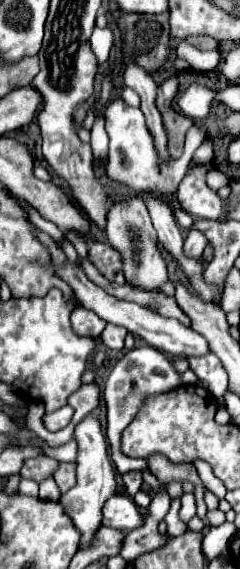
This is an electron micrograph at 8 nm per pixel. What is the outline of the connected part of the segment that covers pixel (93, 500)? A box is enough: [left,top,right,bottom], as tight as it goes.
[61,412,115,546]

